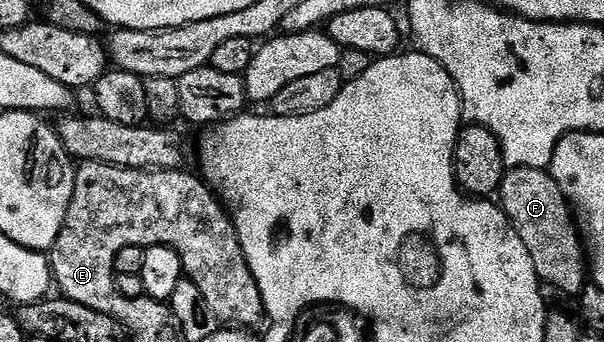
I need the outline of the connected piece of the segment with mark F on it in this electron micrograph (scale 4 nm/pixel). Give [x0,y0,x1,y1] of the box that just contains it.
[496,167,588,294]

